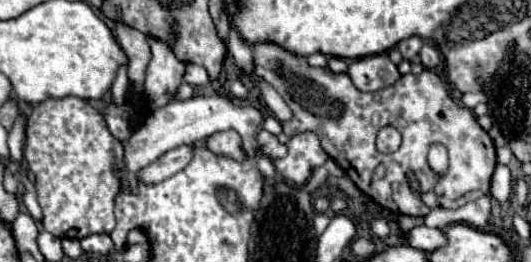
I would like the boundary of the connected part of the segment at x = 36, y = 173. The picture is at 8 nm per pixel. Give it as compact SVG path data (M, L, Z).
M77 96L49 98L35 106L31 116L27 118L27 144L23 154L27 160L27 168L35 178L37 200L43 208L41 224L43 228L47 228L47 232L57 238L81 240L91 234L109 234L115 228L113 200L115 192L121 190L121 180L119 176L115 176L115 168L119 168L119 160L123 158L123 146L119 140L115 140L113 144L113 140L115 138L111 136L111 132L107 132L107 124L101 112Z

